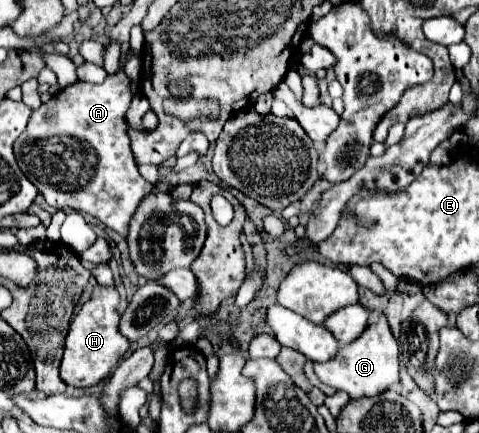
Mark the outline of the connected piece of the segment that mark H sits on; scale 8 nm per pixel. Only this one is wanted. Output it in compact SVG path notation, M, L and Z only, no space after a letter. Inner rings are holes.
M95 285L91 299L79 309L75 319L71 321L67 339L65 339L65 353L61 361L61 379L71 387L93 387L99 381L107 379L109 373L117 367L119 359L129 349L129 341L119 333L119 293L117 287L103 287Z

